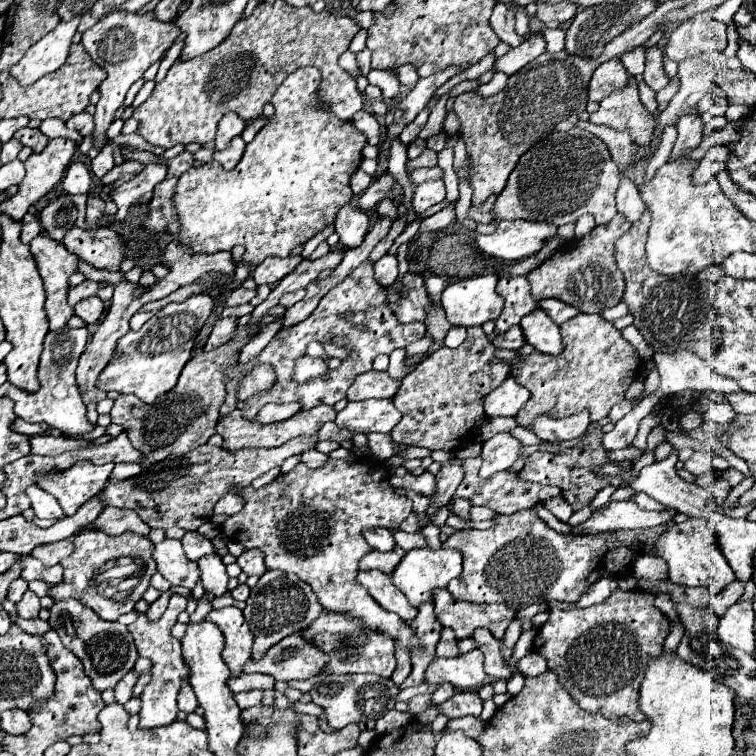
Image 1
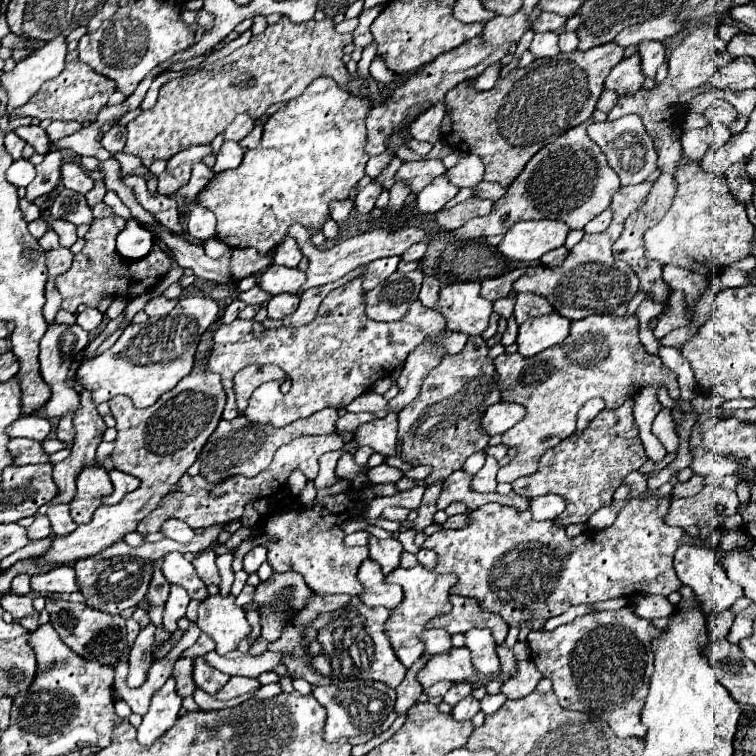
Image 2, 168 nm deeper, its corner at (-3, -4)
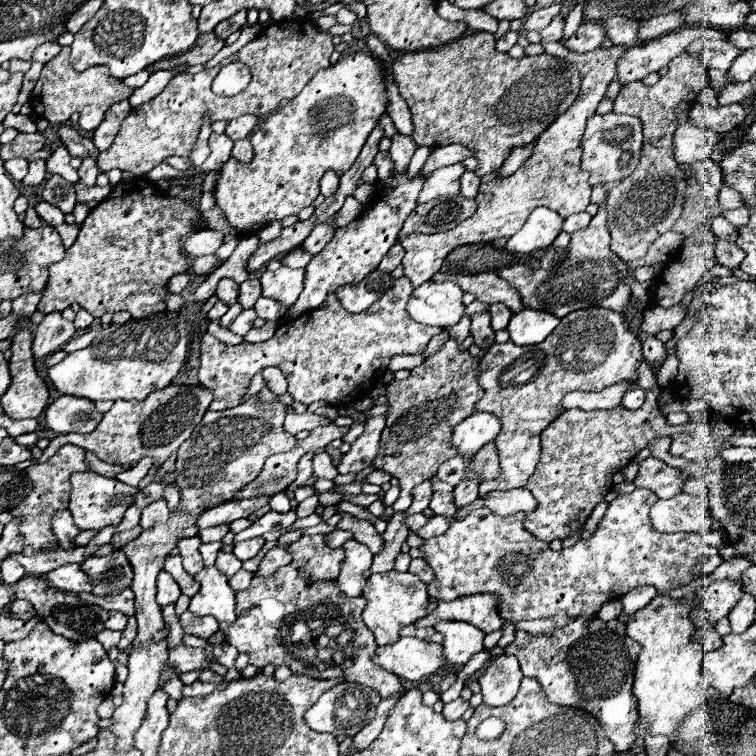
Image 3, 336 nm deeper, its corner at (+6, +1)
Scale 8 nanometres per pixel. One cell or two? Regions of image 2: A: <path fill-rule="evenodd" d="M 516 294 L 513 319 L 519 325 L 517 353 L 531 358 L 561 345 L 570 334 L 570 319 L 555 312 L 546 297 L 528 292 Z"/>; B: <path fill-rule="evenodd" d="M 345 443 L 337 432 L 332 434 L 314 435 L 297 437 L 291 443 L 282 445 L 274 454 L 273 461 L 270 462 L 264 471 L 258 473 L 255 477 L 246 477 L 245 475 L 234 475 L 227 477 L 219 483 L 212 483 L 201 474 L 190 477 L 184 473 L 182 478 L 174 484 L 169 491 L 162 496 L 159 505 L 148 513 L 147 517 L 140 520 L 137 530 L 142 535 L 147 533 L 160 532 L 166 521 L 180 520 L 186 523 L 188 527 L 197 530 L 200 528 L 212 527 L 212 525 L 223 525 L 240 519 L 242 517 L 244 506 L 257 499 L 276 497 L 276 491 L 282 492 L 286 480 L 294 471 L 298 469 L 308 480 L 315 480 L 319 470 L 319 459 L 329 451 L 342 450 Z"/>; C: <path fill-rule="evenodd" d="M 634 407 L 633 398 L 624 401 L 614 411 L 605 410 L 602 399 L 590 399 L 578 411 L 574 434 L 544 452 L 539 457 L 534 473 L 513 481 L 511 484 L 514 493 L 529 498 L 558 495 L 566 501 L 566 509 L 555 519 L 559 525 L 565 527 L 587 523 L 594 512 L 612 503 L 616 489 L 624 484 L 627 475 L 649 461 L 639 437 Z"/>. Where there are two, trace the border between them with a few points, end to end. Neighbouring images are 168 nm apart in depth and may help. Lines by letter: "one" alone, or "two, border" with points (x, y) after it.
A: two, border (555, 312), (530, 316), (519, 325)
B: one
C: two, border (604, 410), (577, 436), (573, 435)

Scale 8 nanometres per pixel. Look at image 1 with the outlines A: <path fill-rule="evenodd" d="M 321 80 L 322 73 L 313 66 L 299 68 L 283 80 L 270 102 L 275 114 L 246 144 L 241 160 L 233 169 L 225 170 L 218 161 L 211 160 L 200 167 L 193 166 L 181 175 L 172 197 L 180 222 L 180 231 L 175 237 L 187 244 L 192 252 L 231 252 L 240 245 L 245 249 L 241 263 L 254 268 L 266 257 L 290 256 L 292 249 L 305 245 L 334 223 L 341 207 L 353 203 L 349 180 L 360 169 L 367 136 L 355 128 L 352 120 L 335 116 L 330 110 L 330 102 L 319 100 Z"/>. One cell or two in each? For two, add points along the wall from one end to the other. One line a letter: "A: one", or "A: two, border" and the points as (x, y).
A: one

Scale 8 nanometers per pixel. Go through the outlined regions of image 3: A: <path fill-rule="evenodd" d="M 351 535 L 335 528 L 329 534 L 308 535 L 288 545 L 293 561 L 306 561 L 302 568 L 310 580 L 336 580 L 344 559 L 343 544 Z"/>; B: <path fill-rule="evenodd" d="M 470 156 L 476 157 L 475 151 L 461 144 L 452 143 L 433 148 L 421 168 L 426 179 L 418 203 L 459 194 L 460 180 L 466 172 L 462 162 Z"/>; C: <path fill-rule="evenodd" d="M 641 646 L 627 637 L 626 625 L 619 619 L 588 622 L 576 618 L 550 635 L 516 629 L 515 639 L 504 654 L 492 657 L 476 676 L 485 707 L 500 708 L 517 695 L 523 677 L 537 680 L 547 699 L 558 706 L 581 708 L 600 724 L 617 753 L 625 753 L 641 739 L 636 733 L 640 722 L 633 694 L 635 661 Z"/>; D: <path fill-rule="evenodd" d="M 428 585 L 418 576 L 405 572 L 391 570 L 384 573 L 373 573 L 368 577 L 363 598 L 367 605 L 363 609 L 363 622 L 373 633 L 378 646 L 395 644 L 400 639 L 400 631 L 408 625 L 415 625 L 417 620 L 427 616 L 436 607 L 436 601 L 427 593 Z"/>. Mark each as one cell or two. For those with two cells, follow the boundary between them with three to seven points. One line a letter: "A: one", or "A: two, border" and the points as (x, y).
A: two, border (323, 535), (323, 540), (330, 547), (341, 547)
B: two, border (461, 162), (457, 161), (437, 168), (425, 176)
C: two, border (504, 654), (512, 654), (516, 657), (523, 676)
D: one

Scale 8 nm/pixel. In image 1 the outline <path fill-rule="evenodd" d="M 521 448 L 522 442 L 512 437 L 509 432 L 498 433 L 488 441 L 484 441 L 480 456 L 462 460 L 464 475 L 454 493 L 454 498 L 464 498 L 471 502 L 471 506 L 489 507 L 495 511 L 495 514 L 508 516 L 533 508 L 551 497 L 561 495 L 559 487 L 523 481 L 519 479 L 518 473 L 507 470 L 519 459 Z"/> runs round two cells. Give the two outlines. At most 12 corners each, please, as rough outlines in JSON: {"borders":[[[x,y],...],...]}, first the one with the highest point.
{"borders":[[[509,432],[484,441],[480,477],[488,479],[519,459],[522,442]],[[480,456],[462,460],[454,498],[513,515],[561,495],[509,470],[479,475]]]}

